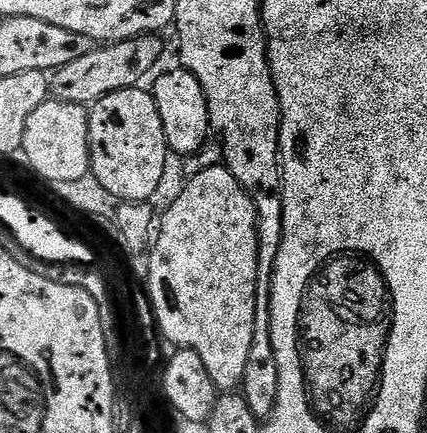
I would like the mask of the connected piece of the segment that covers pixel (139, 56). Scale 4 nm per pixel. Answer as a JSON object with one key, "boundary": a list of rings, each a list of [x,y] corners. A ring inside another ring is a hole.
{"boundary":[[[156,35],[137,36],[133,40],[119,40],[94,47],[91,54],[71,62],[52,73],[49,90],[52,99],[92,106],[107,94],[124,88],[136,88],[141,79],[161,60],[161,44]]]}

